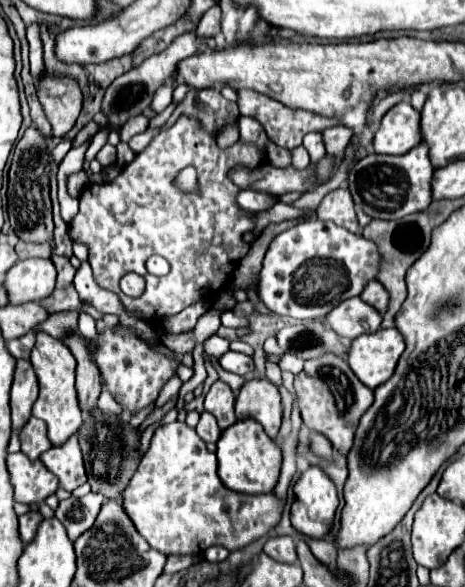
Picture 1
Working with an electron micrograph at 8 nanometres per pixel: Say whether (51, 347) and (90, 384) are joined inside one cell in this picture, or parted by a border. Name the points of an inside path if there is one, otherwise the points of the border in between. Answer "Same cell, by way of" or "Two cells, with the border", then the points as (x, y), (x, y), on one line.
Two cells, with the border (63, 340), (64, 344), (68, 346), (70, 352), (74, 355), (74, 358), (76, 358), (75, 385), (79, 407), (84, 418)

